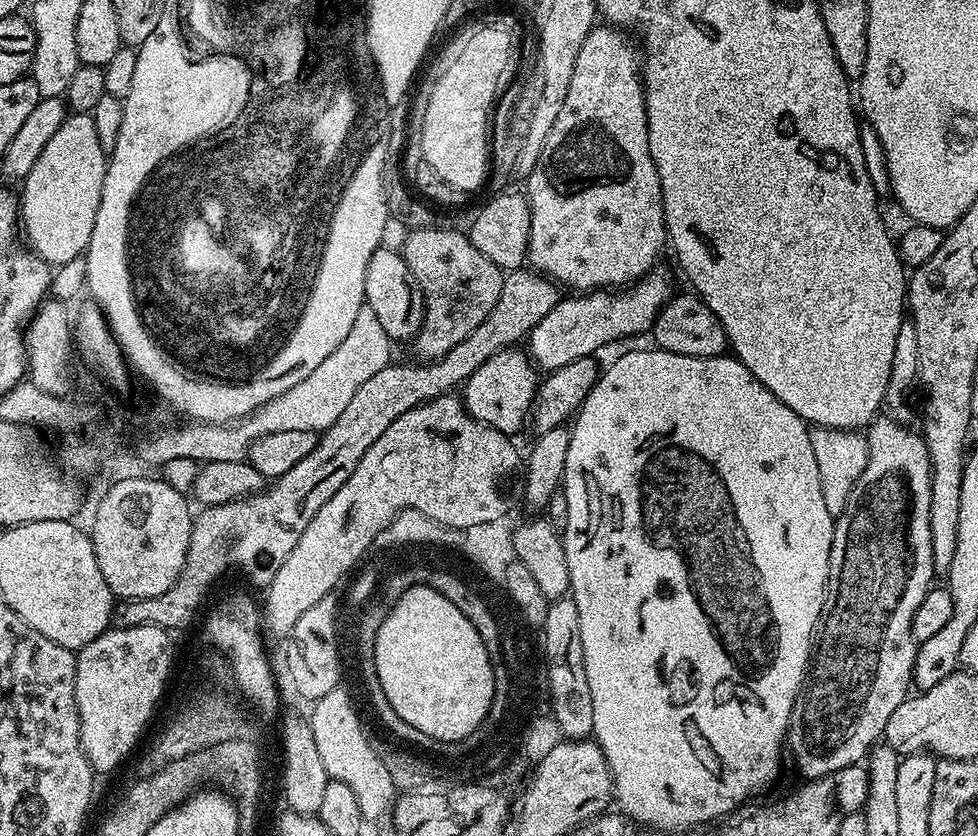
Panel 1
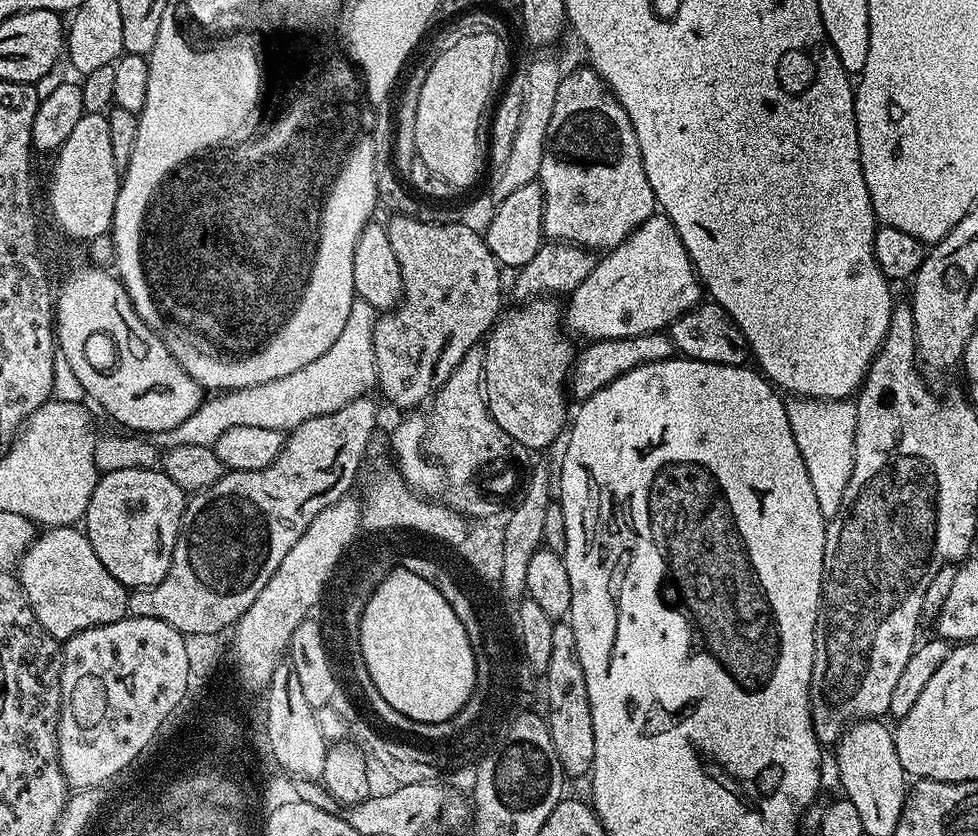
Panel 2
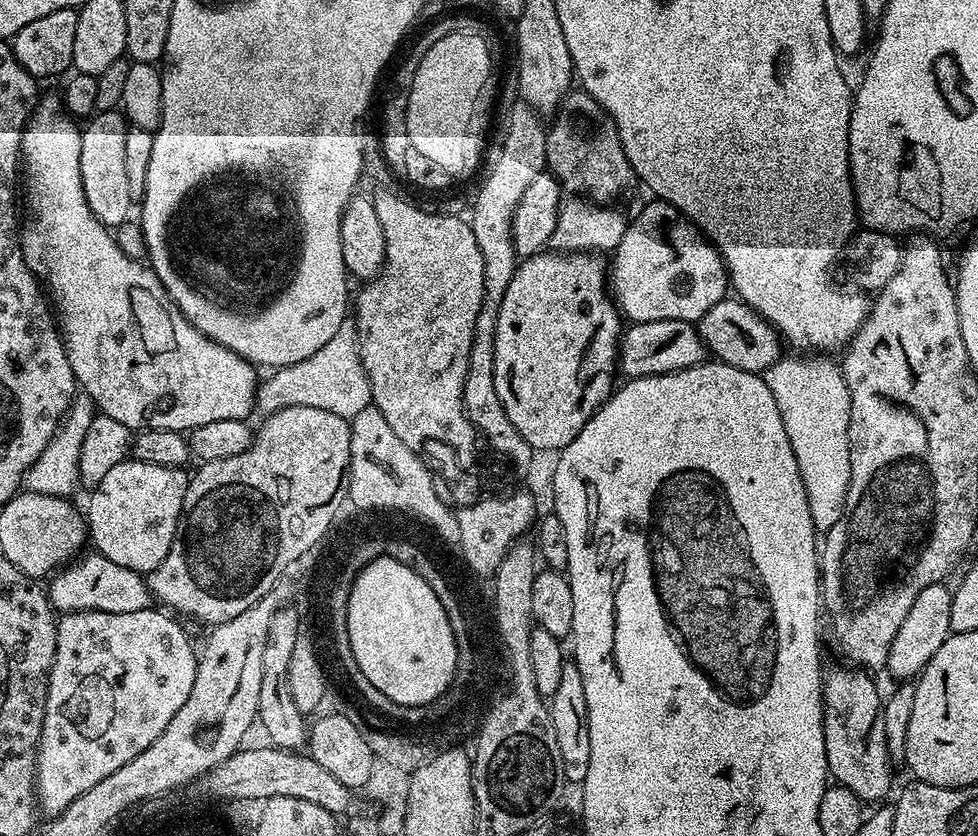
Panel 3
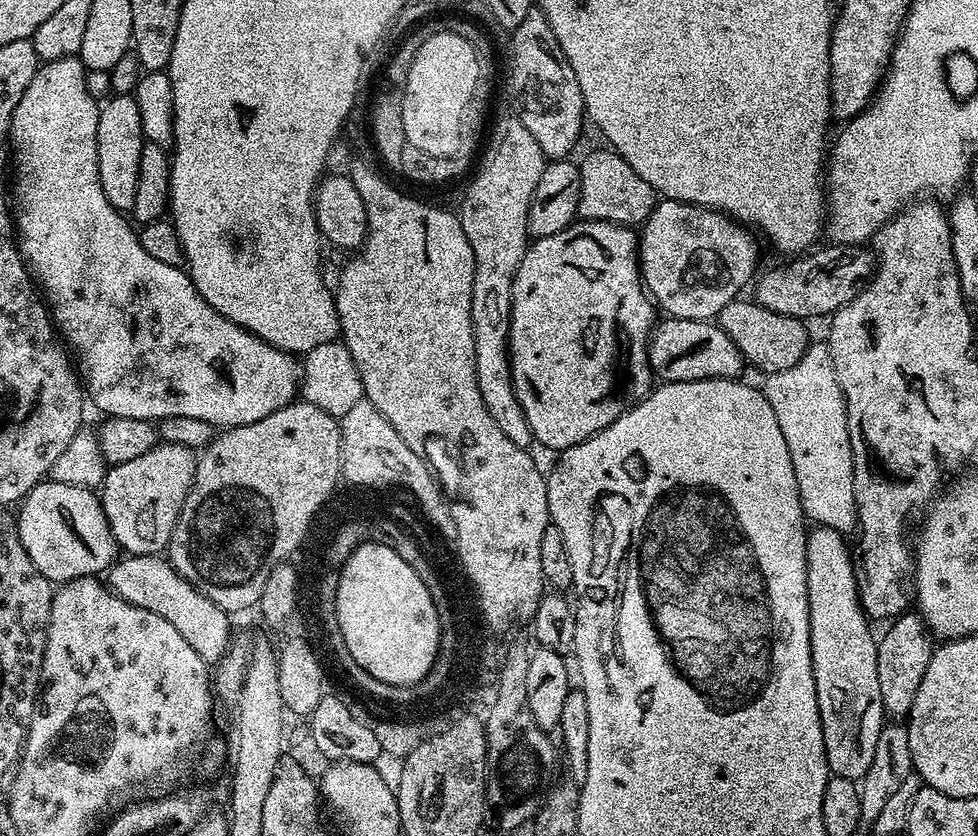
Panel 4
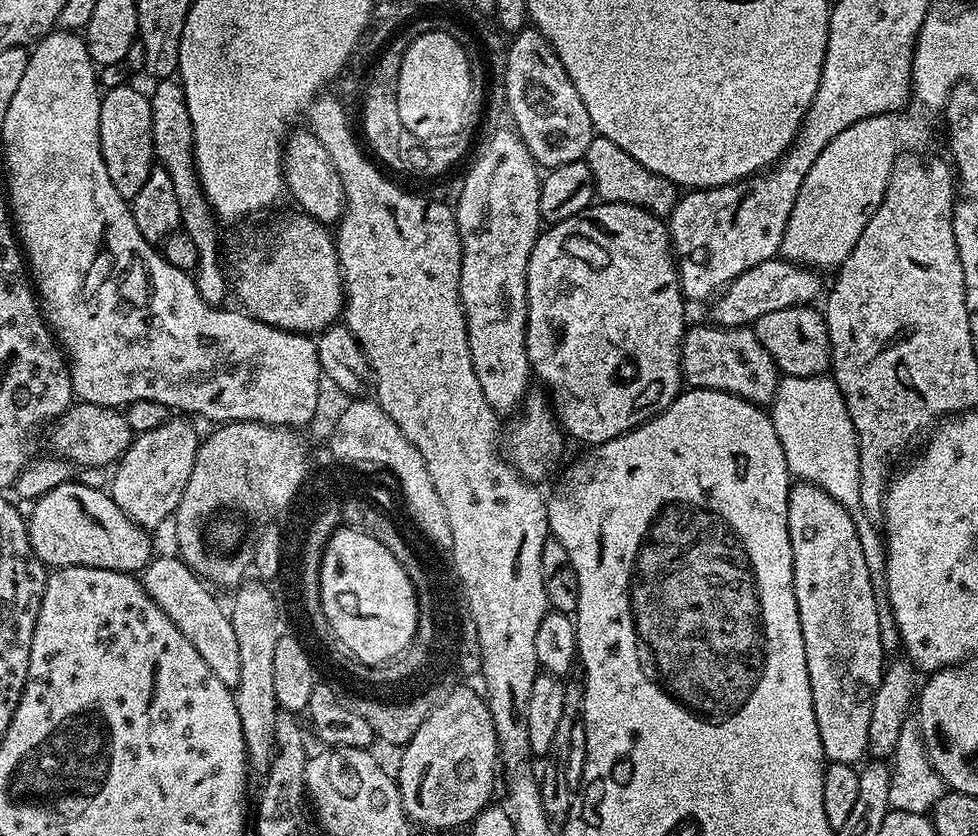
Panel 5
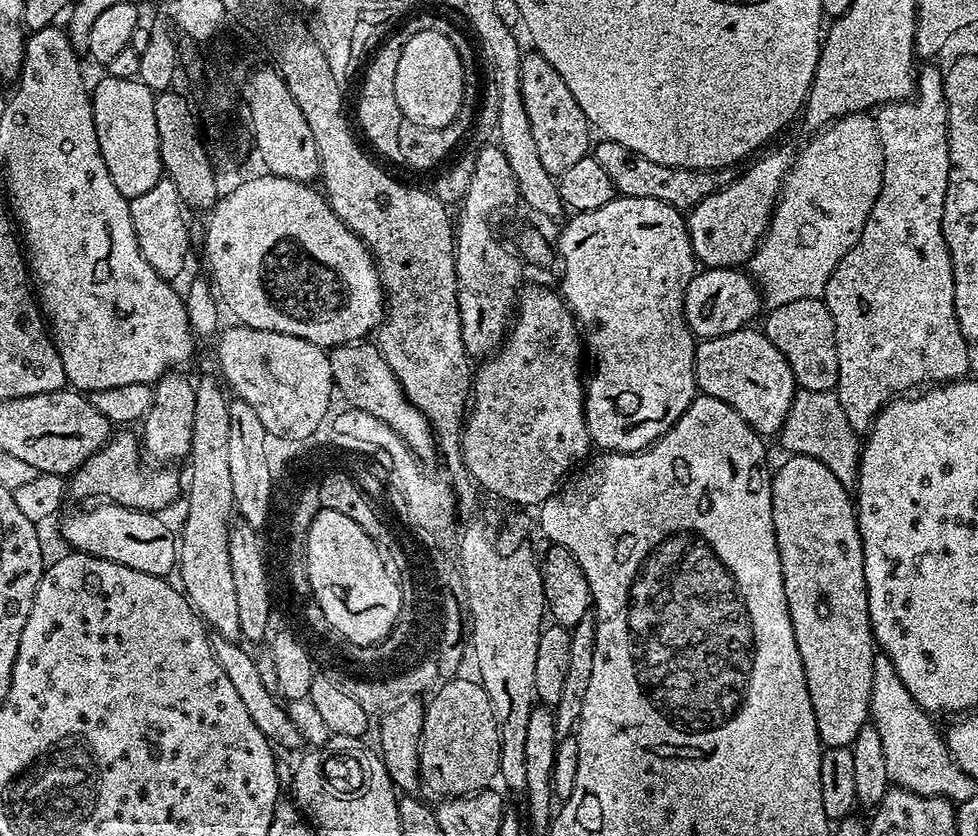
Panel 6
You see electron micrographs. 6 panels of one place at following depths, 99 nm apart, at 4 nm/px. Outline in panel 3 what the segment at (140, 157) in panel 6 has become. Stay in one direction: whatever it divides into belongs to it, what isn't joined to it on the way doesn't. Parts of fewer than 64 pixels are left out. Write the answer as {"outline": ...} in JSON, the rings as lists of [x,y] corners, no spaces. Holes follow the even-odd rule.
{"outline":[[[120,110],[96,112],[85,124],[88,125],[83,125],[80,134],[82,190],[86,194],[86,202],[94,218],[108,225],[109,229],[115,230],[134,212],[134,202],[130,198],[130,181],[126,175],[126,134],[130,125]]]}

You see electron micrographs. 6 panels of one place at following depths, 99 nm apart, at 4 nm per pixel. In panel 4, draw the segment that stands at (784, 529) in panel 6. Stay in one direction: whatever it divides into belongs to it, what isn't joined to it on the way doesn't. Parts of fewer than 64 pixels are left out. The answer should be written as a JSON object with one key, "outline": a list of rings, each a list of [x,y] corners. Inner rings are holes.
{"outline":[[[813,527],[806,542],[806,586],[808,587],[808,609],[810,610],[810,654],[812,673],[816,687],[818,714],[822,726],[822,738],[826,750],[826,762],[831,775],[847,780],[860,781],[870,770],[874,758],[874,746],[878,734],[886,723],[882,706],[882,690],[878,686],[877,637],[872,637],[873,625],[860,604],[860,592],[856,588],[854,556],[848,553],[848,544],[841,533],[833,528]]]}

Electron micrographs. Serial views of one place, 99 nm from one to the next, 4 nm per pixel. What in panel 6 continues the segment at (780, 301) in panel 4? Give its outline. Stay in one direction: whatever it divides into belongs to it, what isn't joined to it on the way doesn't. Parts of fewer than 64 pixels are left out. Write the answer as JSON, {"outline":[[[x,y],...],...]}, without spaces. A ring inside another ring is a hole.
{"outline":[[[739,267],[697,271],[684,295],[684,316],[688,319],[688,328],[700,340],[722,338],[722,334],[734,334],[734,330],[749,327],[760,308],[762,293],[759,284]]]}

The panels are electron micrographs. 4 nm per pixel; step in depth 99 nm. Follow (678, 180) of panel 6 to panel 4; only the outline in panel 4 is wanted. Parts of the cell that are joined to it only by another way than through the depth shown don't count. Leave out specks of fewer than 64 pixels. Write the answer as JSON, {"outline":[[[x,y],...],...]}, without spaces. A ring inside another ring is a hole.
{"outline":[[[607,147],[592,152],[584,161],[579,161],[580,169],[580,201],[578,202],[578,213],[586,220],[601,220],[611,224],[623,224],[625,226],[640,226],[647,220],[658,203],[658,193],[630,166],[624,159]]]}

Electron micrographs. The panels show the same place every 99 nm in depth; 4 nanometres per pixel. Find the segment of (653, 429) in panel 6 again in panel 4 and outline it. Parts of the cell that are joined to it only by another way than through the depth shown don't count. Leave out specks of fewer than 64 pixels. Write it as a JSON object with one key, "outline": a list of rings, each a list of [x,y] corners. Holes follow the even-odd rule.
{"outline":[[[581,219],[567,228],[558,230],[558,234],[550,234],[533,239],[524,252],[522,262],[514,274],[512,287],[512,313],[510,314],[510,330],[508,331],[508,361],[512,367],[512,385],[518,398],[518,406],[522,406],[522,414],[530,424],[533,441],[544,448],[553,448],[556,454],[568,448],[586,442],[594,434],[606,430],[610,422],[614,422],[626,411],[644,399],[654,387],[652,367],[648,364],[648,341],[652,329],[658,320],[658,312],[654,301],[648,295],[644,281],[640,278],[640,262],[638,259],[638,236],[631,227],[623,224],[611,224],[601,220]]]}

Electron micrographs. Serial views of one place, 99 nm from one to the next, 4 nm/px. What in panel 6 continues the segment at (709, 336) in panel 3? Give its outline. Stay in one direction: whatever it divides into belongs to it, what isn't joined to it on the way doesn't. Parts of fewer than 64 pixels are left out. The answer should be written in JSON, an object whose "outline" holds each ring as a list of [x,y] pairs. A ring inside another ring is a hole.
{"outline":[[[798,298],[798,302],[786,302],[768,315],[762,331],[790,362],[797,385],[806,392],[833,391],[838,382],[838,346],[834,318],[823,299]]]}

